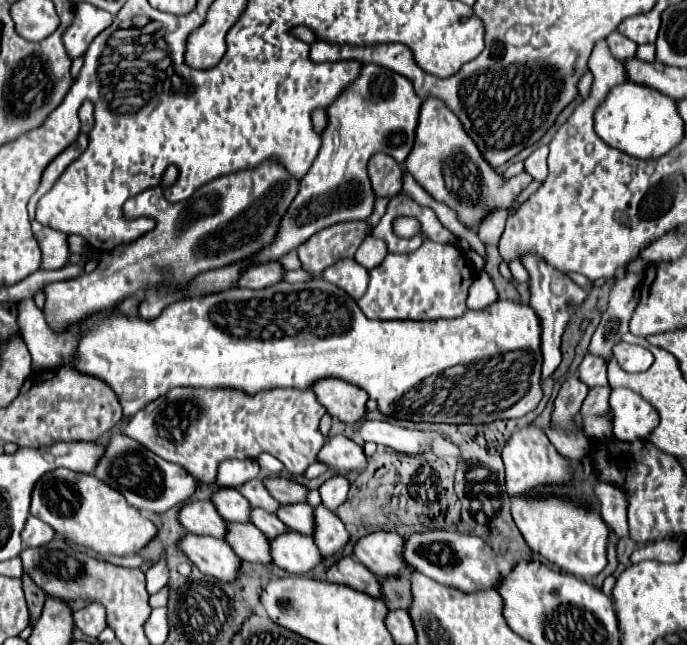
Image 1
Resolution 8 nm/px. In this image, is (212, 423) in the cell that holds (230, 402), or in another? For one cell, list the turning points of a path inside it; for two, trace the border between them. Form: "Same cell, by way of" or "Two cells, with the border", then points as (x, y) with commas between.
Same cell, by way of (218, 412)

